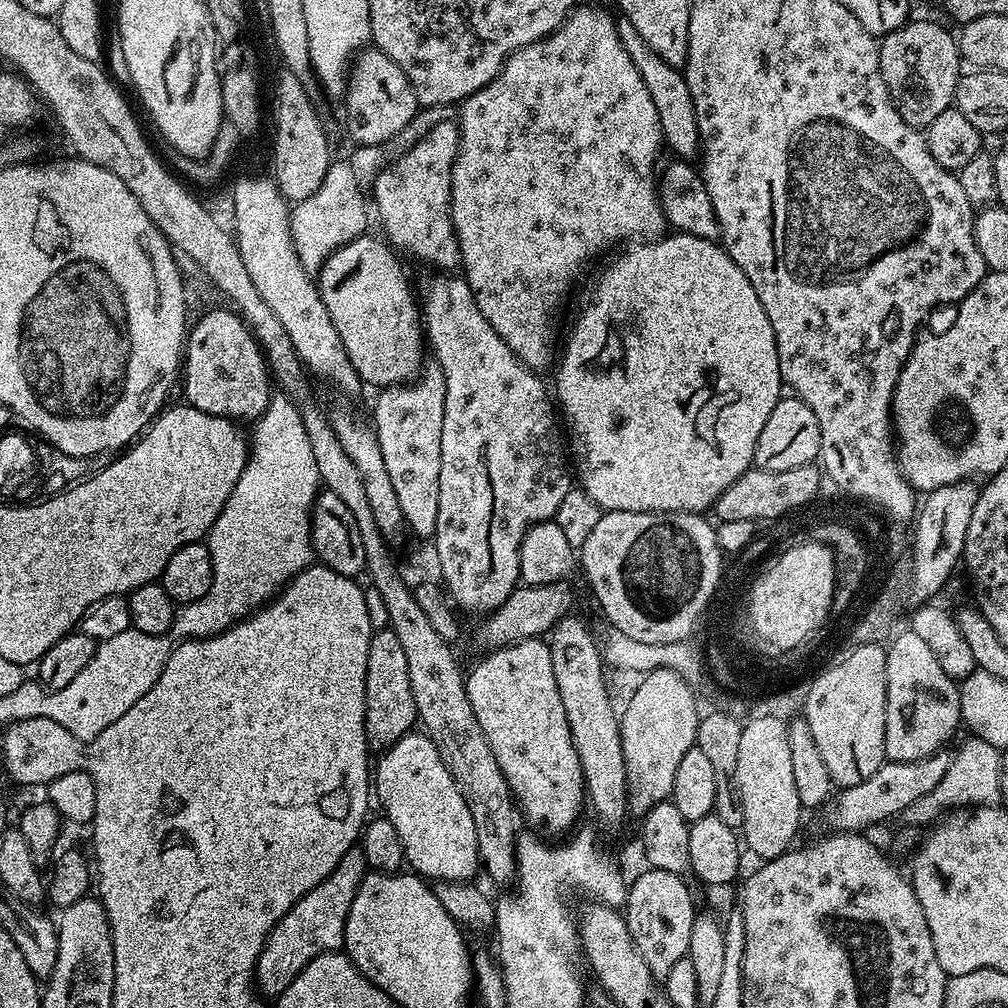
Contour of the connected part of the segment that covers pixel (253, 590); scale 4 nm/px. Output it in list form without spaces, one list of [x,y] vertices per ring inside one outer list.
[[[273,395],[266,410],[255,421],[254,427],[256,429],[250,432],[250,451],[246,466],[230,498],[224,503],[222,514],[218,514],[206,537],[212,559],[210,590],[206,590],[202,598],[177,607],[170,633],[173,641],[189,638],[204,640],[208,636],[222,634],[236,621],[252,615],[267,604],[288,581],[313,563],[312,506],[322,485],[318,466],[314,463],[314,450],[310,450],[306,426],[302,426],[300,411],[287,396]]]

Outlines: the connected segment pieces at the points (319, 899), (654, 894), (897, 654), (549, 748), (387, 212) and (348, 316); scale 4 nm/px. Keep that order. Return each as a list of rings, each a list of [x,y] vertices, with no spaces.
[[[359,846],[346,850],[346,854],[342,854],[342,862],[338,862],[338,866],[334,866],[334,870],[330,870],[330,874],[322,878],[322,882],[318,882],[314,890],[310,890],[298,902],[294,902],[292,909],[272,927],[270,934],[264,940],[264,949],[258,958],[254,973],[254,984],[261,997],[281,996],[286,986],[290,986],[290,982],[294,982],[294,978],[302,974],[305,966],[314,962],[314,958],[327,952],[338,952],[343,949],[346,918],[350,914],[350,906],[354,906],[354,894],[358,894],[358,886],[369,871],[366,858]]]
[[[649,867],[628,886],[626,919],[628,929],[638,946],[638,954],[646,960],[650,974],[657,982],[662,982],[674,966],[674,962],[685,959],[690,946],[690,929],[698,908],[692,905],[692,892],[684,885],[685,877],[661,868]]]
[[[910,630],[897,631],[891,637],[886,651],[886,742],[884,755],[888,760],[921,760],[931,755],[931,750],[939,749],[952,736],[956,727],[960,728],[960,690],[957,681],[951,680],[938,666],[938,658],[930,651],[930,645],[918,634]]]
[[[540,638],[519,640],[517,644],[507,644],[505,648],[489,651],[485,656],[488,657],[478,661],[473,666],[472,673],[468,672],[466,676],[467,692],[474,715],[501,767],[523,823],[525,820],[529,824],[525,825],[537,833],[552,838],[563,837],[577,827],[576,819],[580,816],[580,807],[585,807],[586,793],[578,750],[566,722],[566,710],[562,710],[558,685],[554,682],[554,665],[550,662],[548,645]]]
[[[451,119],[443,120],[435,124],[413,148],[401,152],[387,168],[382,169],[370,189],[374,197],[374,212],[380,215],[387,243],[397,253],[413,256],[424,264],[433,264],[436,270],[452,270],[460,262],[450,214],[452,167],[459,149],[459,127]]]
[[[365,234],[346,242],[326,258],[318,273],[320,297],[322,302],[326,302],[326,310],[330,310],[330,318],[342,338],[342,346],[346,346],[346,354],[350,354],[350,362],[361,381],[365,385],[373,384],[376,390],[415,380],[426,363],[426,336],[422,331],[422,313],[417,297],[414,292],[412,296],[408,276],[400,265],[401,257],[383,239],[380,240],[375,240],[372,234]]]

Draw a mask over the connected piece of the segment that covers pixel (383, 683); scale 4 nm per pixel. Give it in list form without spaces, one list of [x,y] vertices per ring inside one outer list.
[[[389,627],[373,631],[370,650],[366,658],[366,738],[373,753],[382,754],[398,738],[413,731],[418,717],[411,693],[406,653],[398,637]]]

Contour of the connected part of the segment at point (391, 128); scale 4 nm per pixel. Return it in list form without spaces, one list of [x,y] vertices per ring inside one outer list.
[[[368,46],[353,59],[348,86],[342,97],[348,115],[348,132],[357,145],[385,144],[402,126],[413,120],[418,111],[416,95],[398,62],[390,62],[375,46]]]

